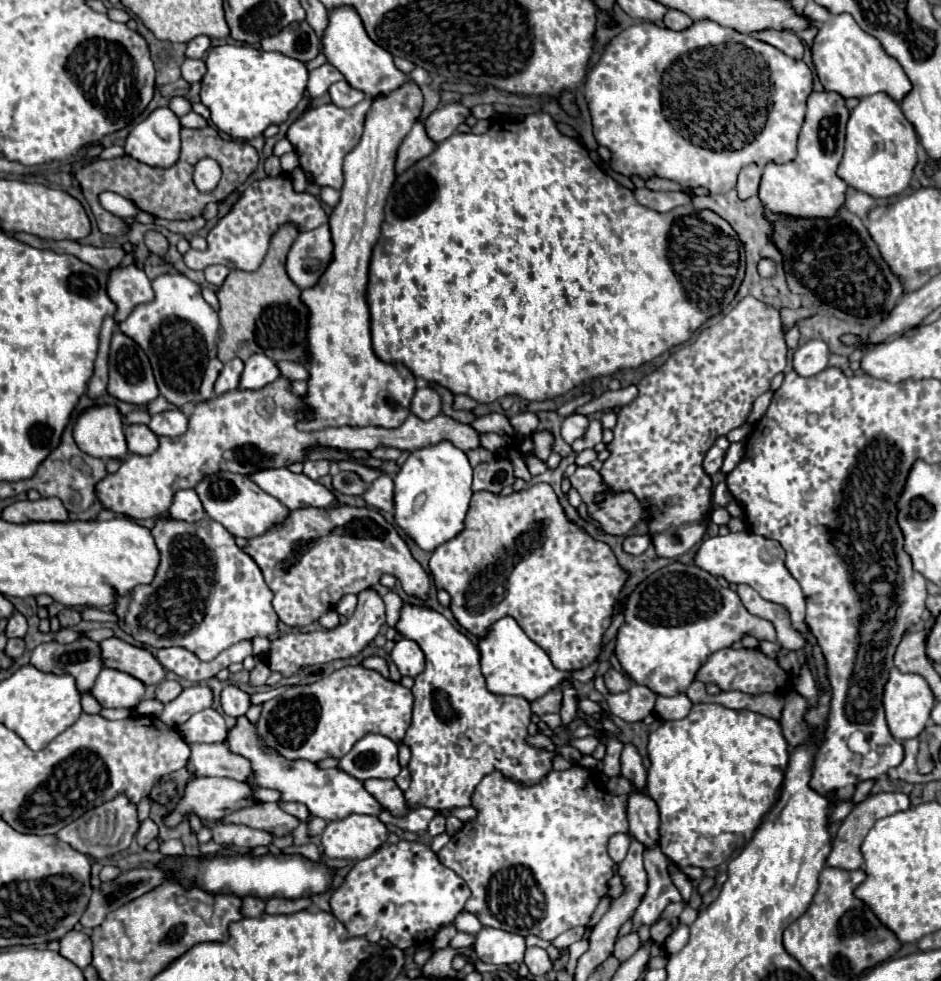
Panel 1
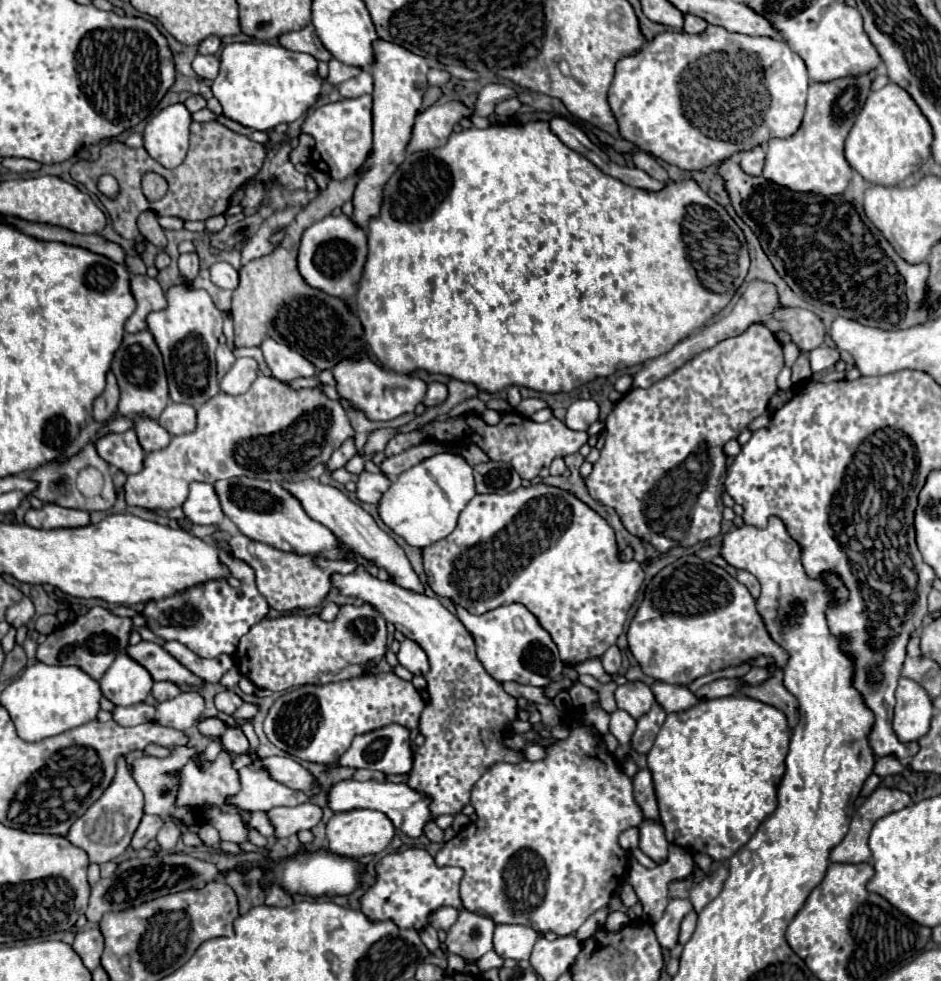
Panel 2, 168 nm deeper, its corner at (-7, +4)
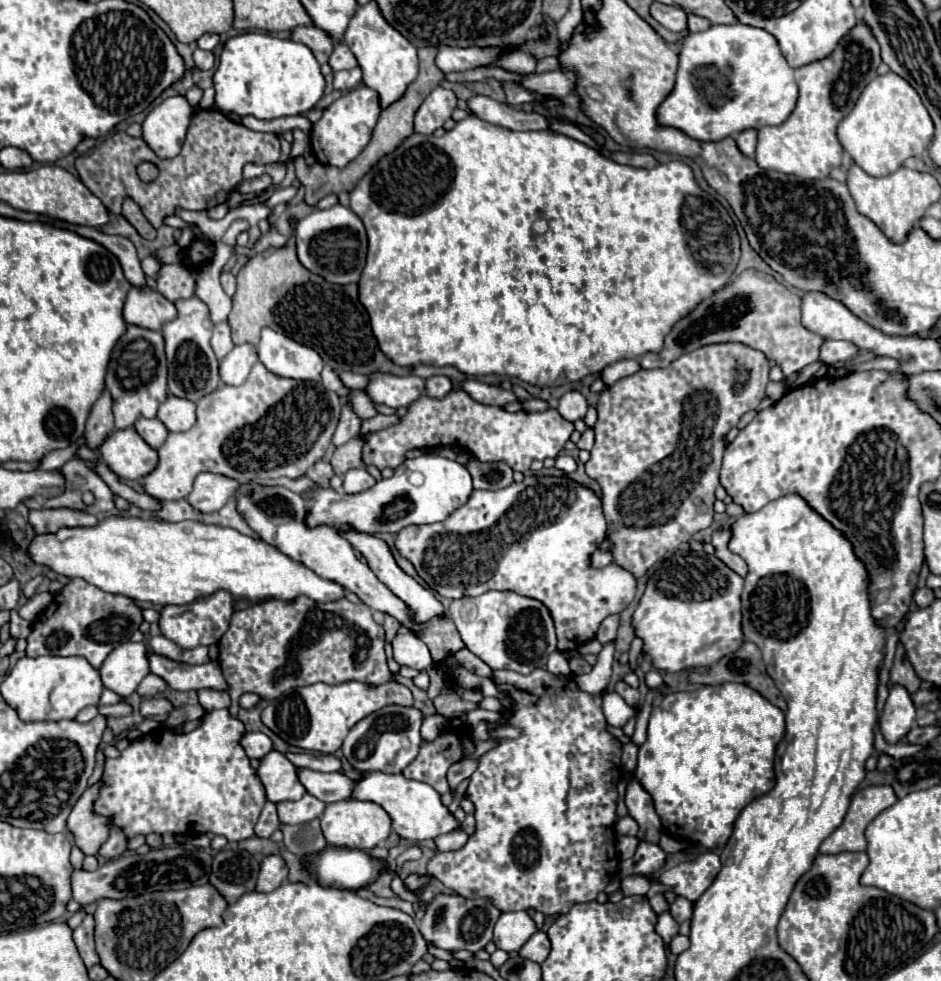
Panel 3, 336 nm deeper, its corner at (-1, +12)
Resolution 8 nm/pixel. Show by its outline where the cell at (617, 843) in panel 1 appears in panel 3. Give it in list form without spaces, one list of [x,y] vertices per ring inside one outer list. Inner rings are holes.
[[[624,816],[618,820],[616,824],[616,832],[618,834],[630,834],[630,836],[636,836],[638,834],[638,824],[632,816]]]

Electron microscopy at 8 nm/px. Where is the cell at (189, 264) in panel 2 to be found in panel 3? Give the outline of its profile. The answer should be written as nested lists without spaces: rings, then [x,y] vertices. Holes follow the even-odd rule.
[[[164,264],[158,274],[156,288],[170,302],[194,296],[194,282],[190,270],[186,270],[182,264]]]

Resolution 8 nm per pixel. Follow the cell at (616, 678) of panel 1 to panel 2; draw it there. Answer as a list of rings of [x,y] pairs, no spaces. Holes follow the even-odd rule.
[[[610,646],[606,650],[606,654],[602,656],[602,664],[604,664],[604,670],[610,674],[610,676],[616,676],[618,670],[620,670],[620,650],[616,646]]]

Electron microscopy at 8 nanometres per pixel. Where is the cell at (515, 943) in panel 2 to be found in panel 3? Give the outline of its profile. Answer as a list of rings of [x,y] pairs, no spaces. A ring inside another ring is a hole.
[[[504,912],[494,928],[494,944],[504,952],[514,952],[520,950],[536,930],[528,912]]]

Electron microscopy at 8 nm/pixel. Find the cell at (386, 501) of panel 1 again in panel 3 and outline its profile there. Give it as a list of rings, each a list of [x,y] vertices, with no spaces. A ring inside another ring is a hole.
[[[356,468],[344,474],[344,492],[346,494],[358,494],[364,492],[366,488],[372,488],[376,484],[376,480],[364,470],[364,468]]]

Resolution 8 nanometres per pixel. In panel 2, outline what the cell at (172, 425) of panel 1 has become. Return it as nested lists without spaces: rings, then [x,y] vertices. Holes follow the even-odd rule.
[[[168,404],[158,418],[160,426],[172,436],[186,434],[196,428],[196,410],[190,404]]]

